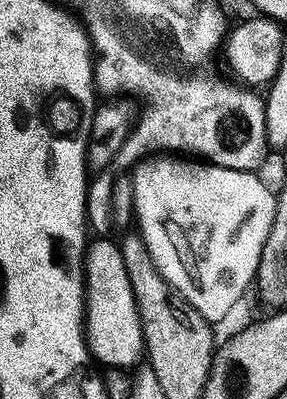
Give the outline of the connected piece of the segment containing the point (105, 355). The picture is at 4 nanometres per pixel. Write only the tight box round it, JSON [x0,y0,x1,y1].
[84,236,146,370]

